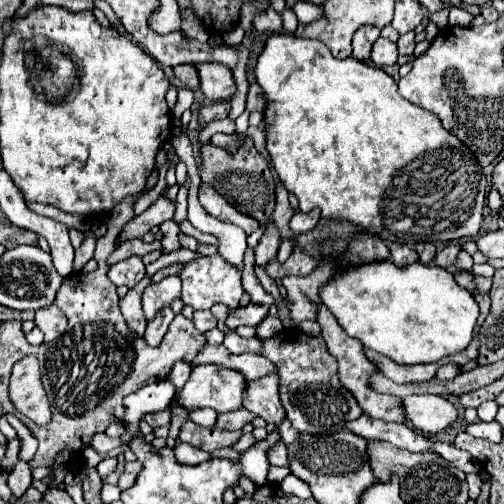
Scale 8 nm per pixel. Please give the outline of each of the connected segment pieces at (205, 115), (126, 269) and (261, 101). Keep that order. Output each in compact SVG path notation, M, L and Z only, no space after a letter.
M215 102L215 104L203 106L199 110L199 122L207 124L207 122L213 122L213 120L227 118L229 116L229 110L231 110L231 104L229 102Z
M131 256L123 262L117 262L115 266L109 268L107 272L109 280L115 284L115 286L127 286L127 288L133 288L143 276L145 276L145 264L141 262L139 256Z
M251 78L249 84L249 92L247 92L247 110L265 110L265 98L261 94L261 88L255 84L255 80Z

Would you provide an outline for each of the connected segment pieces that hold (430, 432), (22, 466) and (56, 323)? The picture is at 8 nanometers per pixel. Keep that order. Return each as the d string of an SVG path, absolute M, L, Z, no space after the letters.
M407 396L401 400L401 404L407 422L425 436L435 436L457 418L457 408L445 396Z
M17 462L15 468L9 474L9 488L13 492L15 498L21 498L25 494L25 490L31 486L33 478L31 478L31 468L27 462Z
M49 306L37 312L35 326L45 334L45 342L51 342L67 330L67 316L63 316L63 312L57 306Z

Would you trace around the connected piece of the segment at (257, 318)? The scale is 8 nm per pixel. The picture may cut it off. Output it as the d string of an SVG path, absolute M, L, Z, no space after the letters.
M249 302L247 306L239 306L239 308L235 308L235 310L229 310L229 316L227 316L227 320L225 320L225 326L231 328L231 330L237 328L237 326L241 326L241 324L257 326L267 314L269 314L269 306Z

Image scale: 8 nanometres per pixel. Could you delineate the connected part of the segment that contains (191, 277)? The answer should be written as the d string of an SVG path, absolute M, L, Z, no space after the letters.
M213 254L213 256L207 256L207 258L185 262L183 268L179 270L179 276L181 276L181 282L183 282L181 300L185 304L193 306L195 310L211 308L213 304L225 304L229 308L239 306L239 298L243 294L241 270L231 266L221 254Z

